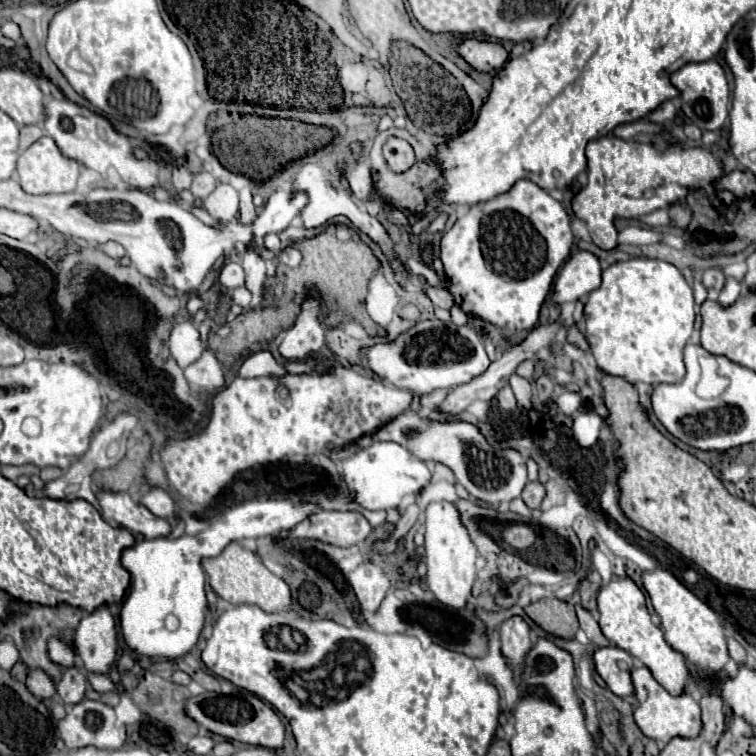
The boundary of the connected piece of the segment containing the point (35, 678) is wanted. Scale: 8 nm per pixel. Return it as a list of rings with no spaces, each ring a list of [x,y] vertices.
[[[30,670],[26,678],[26,688],[38,698],[52,698],[56,694],[54,682],[42,670]]]

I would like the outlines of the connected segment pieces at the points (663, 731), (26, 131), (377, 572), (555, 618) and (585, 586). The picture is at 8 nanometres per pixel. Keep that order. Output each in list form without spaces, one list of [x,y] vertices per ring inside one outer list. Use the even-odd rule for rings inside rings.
[[[634,668],[632,670],[634,680],[634,692],[640,706],[634,710],[634,720],[638,728],[644,732],[644,736],[656,740],[658,744],[668,744],[672,738],[696,738],[702,730],[702,718],[700,718],[700,706],[690,694],[682,696],[670,696],[652,676],[648,668]]]
[[[34,124],[34,126],[22,126],[20,128],[20,148],[26,150],[32,142],[36,142],[38,138],[44,136],[44,128]]]
[[[362,562],[356,570],[350,572],[348,582],[356,592],[360,608],[368,610],[368,612],[378,610],[378,606],[382,604],[388,588],[390,588],[390,580],[382,572],[382,568],[374,562]]]
[[[542,598],[542,600],[530,602],[524,610],[548,634],[574,638],[578,630],[578,618],[574,612],[574,604],[570,602],[564,602],[558,598]]]
[[[592,570],[582,582],[580,582],[580,596],[582,596],[582,606],[586,610],[596,610],[596,596],[600,590],[600,574],[596,570]]]

